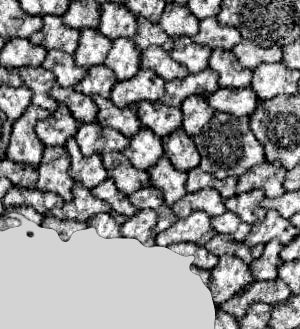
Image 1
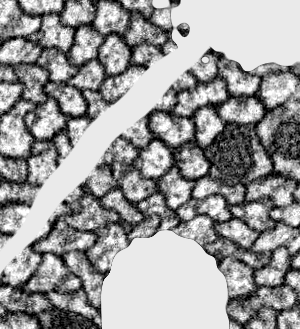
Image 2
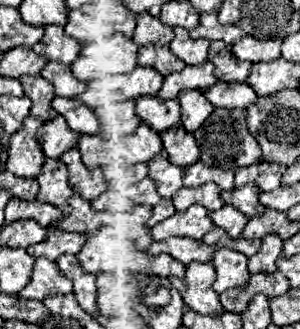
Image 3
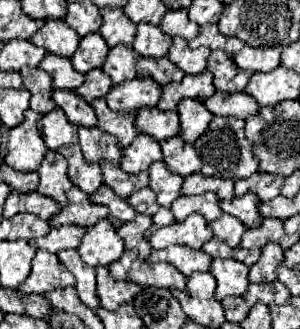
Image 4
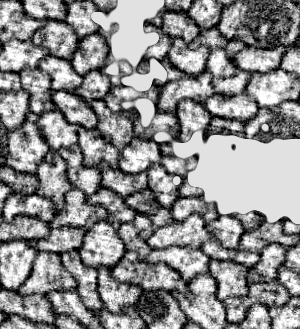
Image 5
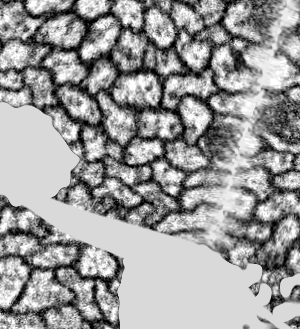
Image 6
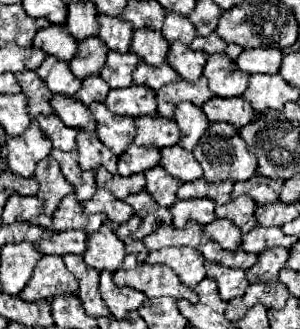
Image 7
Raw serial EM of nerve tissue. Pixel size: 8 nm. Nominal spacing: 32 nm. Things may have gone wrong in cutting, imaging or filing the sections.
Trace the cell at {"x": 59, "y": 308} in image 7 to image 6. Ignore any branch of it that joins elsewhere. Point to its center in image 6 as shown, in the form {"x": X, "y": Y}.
{"x": 64, "y": 320}

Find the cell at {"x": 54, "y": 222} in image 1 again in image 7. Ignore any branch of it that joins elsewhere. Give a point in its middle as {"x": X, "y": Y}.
{"x": 74, "y": 242}

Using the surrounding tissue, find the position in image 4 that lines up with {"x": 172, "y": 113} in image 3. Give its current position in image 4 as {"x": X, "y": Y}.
{"x": 172, "y": 121}

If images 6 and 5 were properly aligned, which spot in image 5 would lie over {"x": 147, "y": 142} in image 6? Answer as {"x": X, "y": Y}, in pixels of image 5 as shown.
{"x": 143, "y": 147}

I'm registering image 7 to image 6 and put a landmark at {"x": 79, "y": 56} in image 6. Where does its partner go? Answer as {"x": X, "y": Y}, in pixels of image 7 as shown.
{"x": 72, "y": 68}

